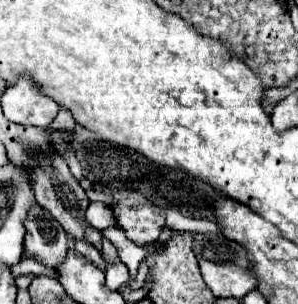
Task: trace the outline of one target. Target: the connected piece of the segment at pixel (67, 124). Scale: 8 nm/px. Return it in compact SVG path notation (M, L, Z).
M61 109L59 111L59 115L55 117L55 121L51 123L51 131L63 131L63 133L71 133L73 131L73 127L75 127L75 121L73 121L73 117L65 111L65 109Z

